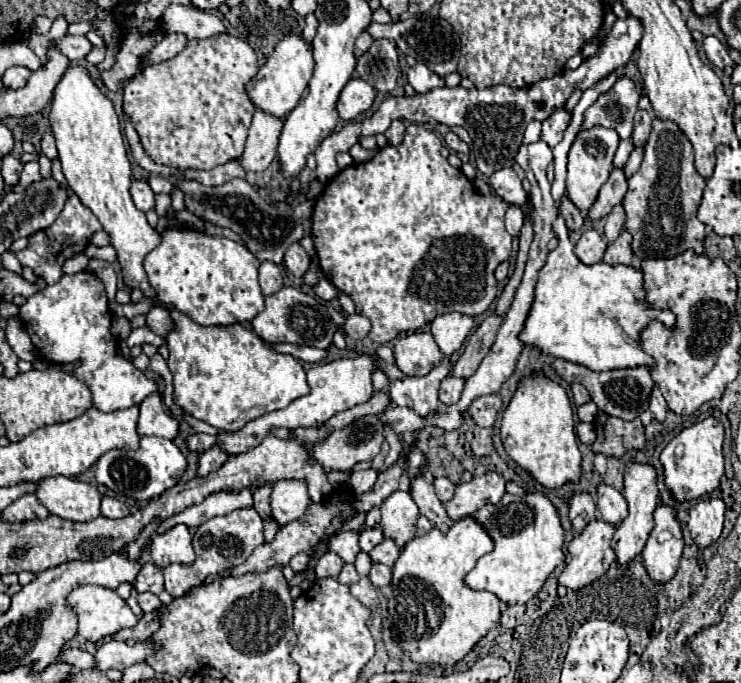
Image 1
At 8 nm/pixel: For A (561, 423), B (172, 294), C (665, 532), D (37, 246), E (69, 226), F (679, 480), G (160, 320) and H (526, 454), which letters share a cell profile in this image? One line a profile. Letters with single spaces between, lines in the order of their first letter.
A H
B
C
D E
F
G

